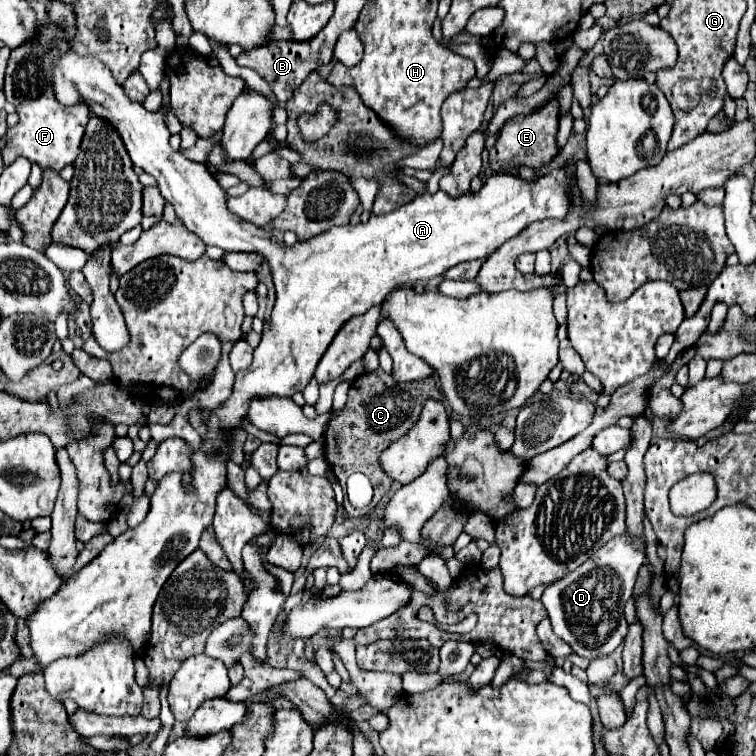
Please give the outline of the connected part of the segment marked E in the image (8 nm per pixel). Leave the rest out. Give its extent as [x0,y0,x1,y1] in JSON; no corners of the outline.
[490,98,560,172]

